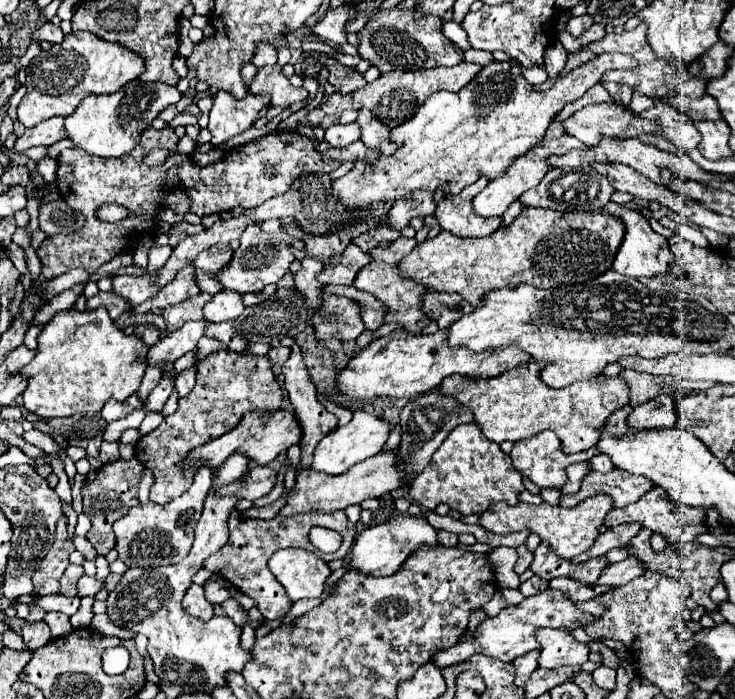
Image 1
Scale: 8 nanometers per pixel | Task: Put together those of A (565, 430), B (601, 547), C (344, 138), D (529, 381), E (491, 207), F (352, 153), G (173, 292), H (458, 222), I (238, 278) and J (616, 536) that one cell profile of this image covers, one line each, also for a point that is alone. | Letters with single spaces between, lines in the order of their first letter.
A D
B J
C
E
F
G
H
I

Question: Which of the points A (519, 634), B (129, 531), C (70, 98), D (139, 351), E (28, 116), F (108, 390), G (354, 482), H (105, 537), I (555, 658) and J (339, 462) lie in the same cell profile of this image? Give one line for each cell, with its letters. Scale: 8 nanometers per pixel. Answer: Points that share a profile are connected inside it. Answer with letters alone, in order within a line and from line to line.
A
B
C E
D F
G
H
I
J

